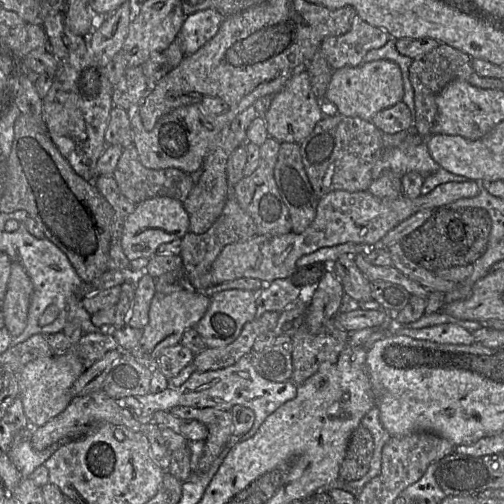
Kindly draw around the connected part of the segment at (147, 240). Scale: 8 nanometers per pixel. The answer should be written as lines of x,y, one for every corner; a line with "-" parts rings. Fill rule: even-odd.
162,196
145,200
136,205
133,213
125,220
121,245
124,254
130,261
140,258
152,258
157,254
160,245
184,239
193,233
190,215
183,201

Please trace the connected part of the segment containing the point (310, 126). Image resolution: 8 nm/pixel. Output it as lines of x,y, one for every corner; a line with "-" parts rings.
299,69
287,85
278,92
265,114
269,137
280,143
302,143
324,118
321,101
313,92
306,69

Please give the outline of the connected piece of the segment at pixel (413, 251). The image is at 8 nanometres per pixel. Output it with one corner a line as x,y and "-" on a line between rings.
440,208
419,228
413,231
401,245
406,256
418,266
437,272
455,266
473,264
487,250
491,219
482,208

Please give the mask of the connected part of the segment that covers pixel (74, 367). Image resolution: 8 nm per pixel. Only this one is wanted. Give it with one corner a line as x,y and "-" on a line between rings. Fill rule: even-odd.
74,354
37,358
25,366
19,380
19,397
32,427
45,425
67,409
73,400
71,387
86,369
83,360

